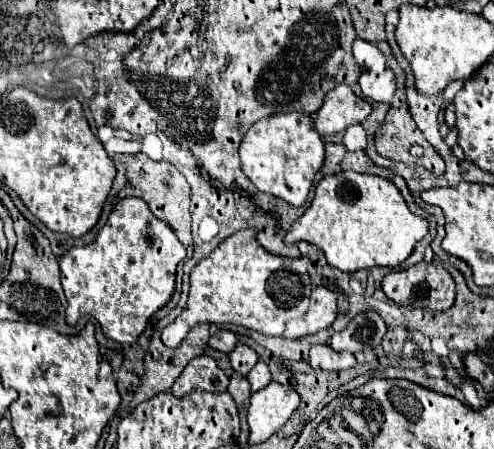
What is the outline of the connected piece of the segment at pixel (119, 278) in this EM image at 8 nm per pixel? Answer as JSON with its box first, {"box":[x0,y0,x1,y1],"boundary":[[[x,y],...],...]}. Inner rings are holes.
{"box":[61,198,183,346],"boundary":[[[125,198],[113,208],[93,244],[69,248],[61,256],[61,284],[67,298],[65,322],[73,326],[83,314],[89,314],[99,322],[105,338],[123,346],[135,344],[149,318],[169,302],[177,264],[183,258],[183,244],[165,222],[151,214],[147,202]]]}

